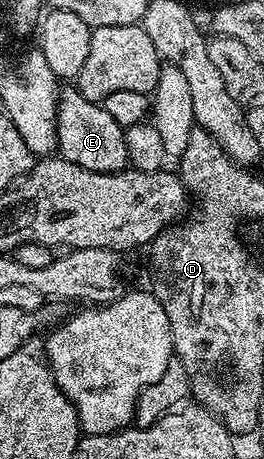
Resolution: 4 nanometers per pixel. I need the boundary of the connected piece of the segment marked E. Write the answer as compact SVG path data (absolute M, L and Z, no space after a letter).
M60 88L59 99L55 102L55 143L58 156L64 161L98 173L117 173L128 168L123 131L124 126L119 125L117 119L113 119L113 115L103 109L102 104L85 99L85 95L81 95L78 88Z

